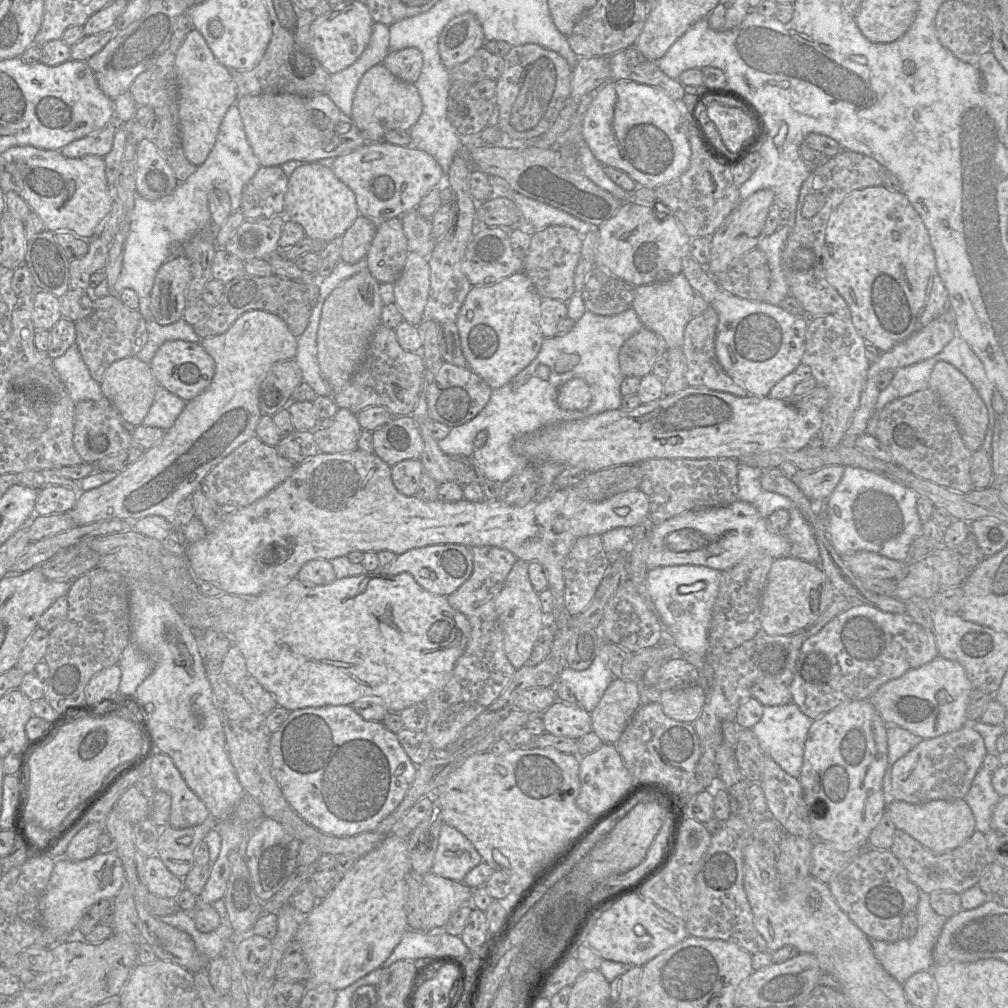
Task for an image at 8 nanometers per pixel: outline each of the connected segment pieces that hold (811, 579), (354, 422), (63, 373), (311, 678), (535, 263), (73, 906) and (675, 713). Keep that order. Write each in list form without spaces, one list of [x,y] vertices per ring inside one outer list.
[[[791,556],[774,560],[761,598],[760,630],[771,636],[800,632],[827,609],[835,592],[819,565]]]
[[[339,408],[333,418],[333,425],[327,429],[314,430],[313,436],[320,453],[340,453],[358,449],[358,438],[362,428],[357,414],[353,414],[345,408]]]
[[[76,343],[62,356],[54,358],[53,366],[75,403],[97,401],[104,397],[100,384],[92,378]]]
[[[364,572],[360,575],[336,578],[326,585],[306,585],[296,577],[282,588],[260,593],[256,599],[247,602],[245,626],[230,637],[232,644],[240,649],[245,658],[248,674],[273,695],[278,707],[293,711],[327,705],[352,705],[362,698],[372,698],[382,700],[390,712],[399,713],[417,702],[425,701],[430,694],[442,689],[448,683],[458,658],[466,648],[470,632],[468,619],[449,605],[446,596],[428,592],[411,574],[402,572],[397,575],[387,575],[382,572]]]
[[[548,226],[531,231],[531,242],[524,257],[523,272],[531,280],[542,299],[567,303],[576,293],[574,273],[580,258],[583,236],[568,226]]]
[[[115,852],[97,853],[80,861],[66,857],[56,860],[46,892],[40,901],[44,926],[51,931],[57,943],[65,941],[76,931],[87,908],[103,899],[113,900],[125,882],[125,871]]]
[[[699,684],[660,692],[660,704],[669,718],[693,724],[706,701],[706,689]]]

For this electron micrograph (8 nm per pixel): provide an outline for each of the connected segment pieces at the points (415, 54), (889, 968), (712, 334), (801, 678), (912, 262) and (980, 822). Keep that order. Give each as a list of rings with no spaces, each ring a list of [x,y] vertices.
[[[406,47],[390,51],[382,64],[398,79],[414,84],[421,74],[423,55],[415,47]]]
[[[919,891],[919,901],[915,909],[917,918],[916,934],[909,939],[900,938],[894,942],[882,940],[870,940],[873,953],[884,968],[884,970],[897,980],[901,985],[912,976],[920,971],[930,971],[933,964],[933,949],[947,921],[944,916],[938,915],[930,906],[929,895]]]
[[[709,306],[702,314],[692,317],[684,330],[682,350],[686,358],[686,383],[693,387],[706,387],[711,390],[727,392],[738,397],[745,397],[749,393],[735,383],[735,381],[721,367],[715,350],[716,331],[719,317],[716,310]]]
[[[853,604],[802,643],[789,684],[791,702],[815,720],[842,703],[870,698],[882,684],[932,661],[937,655],[932,629],[916,623],[907,613],[889,613],[871,605]]]
[[[881,185],[855,190],[848,194],[841,204],[834,210],[829,219],[822,249],[822,256],[826,279],[848,304],[851,312],[851,320],[858,333],[866,342],[872,343],[882,352],[891,350],[896,344],[906,340],[913,333],[921,330],[932,320],[949,309],[948,293],[937,272],[930,236],[921,217],[912,207],[902,191],[892,191],[884,185]]]
[[[981,766],[963,798],[972,810],[976,830],[986,834],[992,829],[992,813],[1000,798],[992,786],[992,773]]]

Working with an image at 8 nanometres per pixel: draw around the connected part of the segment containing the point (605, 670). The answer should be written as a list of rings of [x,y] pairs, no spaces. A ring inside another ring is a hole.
[[[602,645],[589,668],[576,671],[566,666],[558,676],[557,683],[566,685],[579,705],[589,714],[596,708],[604,692],[614,680],[607,663],[607,650]]]

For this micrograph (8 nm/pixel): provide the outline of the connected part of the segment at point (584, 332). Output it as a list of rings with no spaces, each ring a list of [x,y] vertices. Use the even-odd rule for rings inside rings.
[[[631,307],[624,312],[613,316],[601,316],[586,311],[576,321],[572,330],[561,337],[544,338],[537,357],[510,382],[504,386],[493,389],[490,399],[482,411],[467,423],[451,428],[447,437],[438,441],[440,449],[450,457],[471,457],[486,478],[503,483],[511,476],[521,471],[530,462],[515,451],[515,442],[522,436],[535,433],[542,428],[562,422],[583,419],[609,410],[617,410],[621,406],[621,383],[623,375],[619,364],[619,352],[622,345],[632,335],[644,327],[640,318]],[[566,355],[579,355],[579,362],[571,370],[559,374],[555,371],[555,364]],[[573,378],[581,378],[588,385],[592,393],[592,401],[584,410],[563,410],[557,404],[559,388]],[[480,431],[488,432],[486,443],[478,450],[474,450],[473,442]]]

